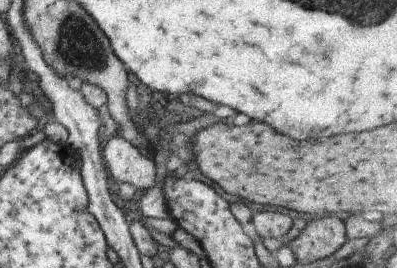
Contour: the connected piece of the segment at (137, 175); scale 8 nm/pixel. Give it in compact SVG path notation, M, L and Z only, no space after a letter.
M117 134L101 143L101 157L107 174L112 176L116 184L130 184L135 190L142 190L143 194L154 184L155 171L151 158L144 157L134 145Z

